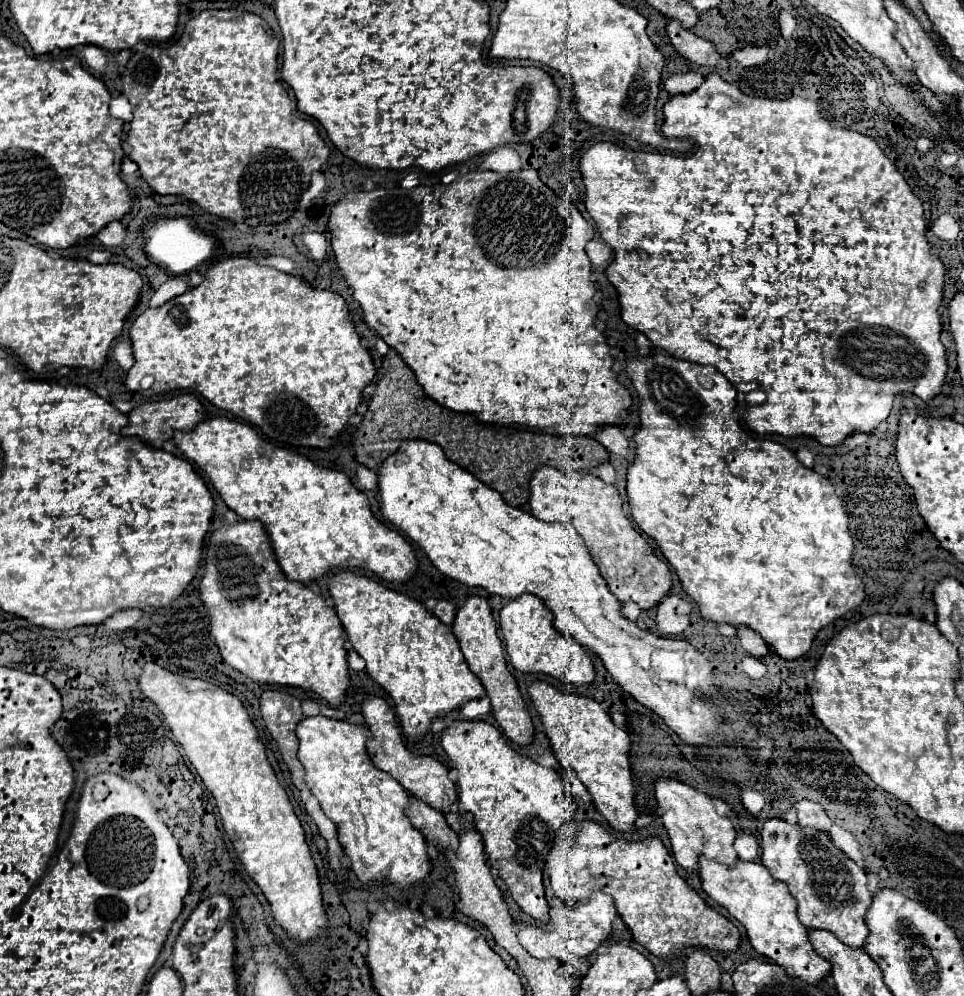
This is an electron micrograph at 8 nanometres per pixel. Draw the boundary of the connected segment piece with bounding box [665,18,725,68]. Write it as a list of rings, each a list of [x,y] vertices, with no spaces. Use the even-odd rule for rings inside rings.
[[[669,20],[667,26],[667,36],[673,44],[673,48],[685,56],[687,60],[695,62],[695,64],[703,64],[703,66],[717,66],[717,68],[725,68],[725,60],[723,56],[715,50],[715,46],[705,40],[699,38],[697,34],[693,34],[691,30],[685,30],[677,20]]]

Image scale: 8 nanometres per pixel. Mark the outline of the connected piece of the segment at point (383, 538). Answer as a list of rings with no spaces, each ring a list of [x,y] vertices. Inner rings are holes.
[[[225,416],[203,420],[189,432],[177,430],[173,440],[191,462],[207,472],[215,490],[233,512],[237,512],[243,520],[261,520],[275,548],[277,562],[287,578],[311,582],[327,570],[343,568],[363,568],[389,582],[403,582],[415,574],[417,558],[411,544],[399,532],[387,528],[371,514],[367,496],[359,492],[343,472],[315,466],[309,458],[263,440],[253,426]]]

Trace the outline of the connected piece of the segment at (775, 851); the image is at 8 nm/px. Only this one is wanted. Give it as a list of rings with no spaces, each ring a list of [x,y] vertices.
[[[769,818],[761,830],[761,862],[773,878],[789,886],[797,900],[797,916],[807,928],[831,930],[841,942],[859,948],[867,938],[863,920],[871,904],[865,870],[857,866],[843,850],[839,850],[831,836],[819,830],[801,830],[781,818]]]

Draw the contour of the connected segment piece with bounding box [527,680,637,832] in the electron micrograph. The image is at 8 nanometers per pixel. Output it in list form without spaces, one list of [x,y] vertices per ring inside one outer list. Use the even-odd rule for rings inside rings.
[[[535,680],[529,688],[529,698],[533,700],[535,710],[541,716],[549,748],[556,760],[563,766],[575,770],[577,778],[585,784],[587,792],[593,798],[595,808],[603,814],[611,828],[627,832],[633,828],[637,810],[633,804],[633,782],[629,770],[629,748],[631,738],[625,730],[617,728],[611,716],[587,696],[563,694],[545,680]],[[551,742],[551,747],[550,747]],[[553,748],[553,752],[551,750]]]

